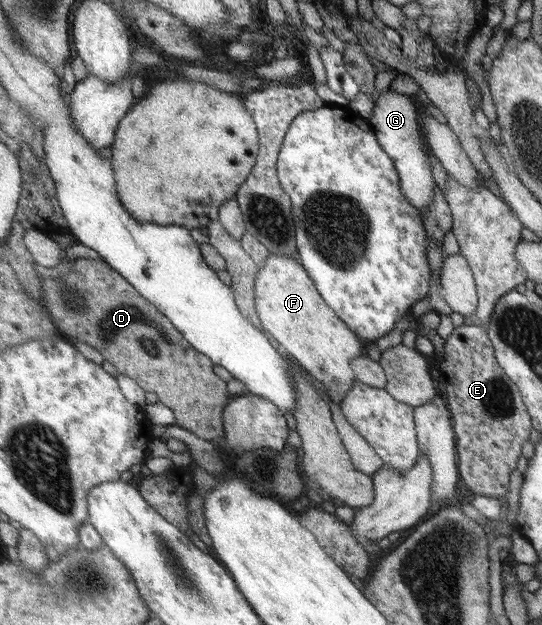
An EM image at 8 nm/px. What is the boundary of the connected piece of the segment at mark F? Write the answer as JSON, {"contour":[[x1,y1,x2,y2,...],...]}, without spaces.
{"contour":[[268,255,254,282,257,313,272,341,296,366,326,385,328,396,340,404,356,381,352,359,360,357,362,342,318,293,317,285,296,256]]}

